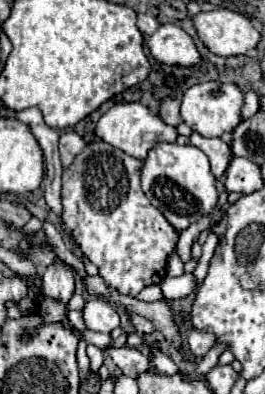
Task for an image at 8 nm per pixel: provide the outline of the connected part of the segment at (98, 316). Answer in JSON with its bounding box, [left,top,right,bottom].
[82,299,120,333]

